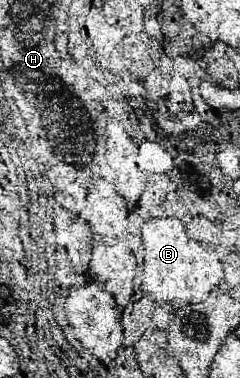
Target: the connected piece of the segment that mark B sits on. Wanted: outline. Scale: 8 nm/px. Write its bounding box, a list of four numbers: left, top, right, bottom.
[141,218,223,310]

